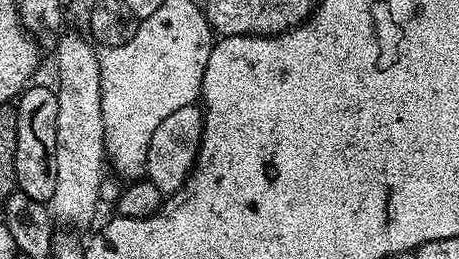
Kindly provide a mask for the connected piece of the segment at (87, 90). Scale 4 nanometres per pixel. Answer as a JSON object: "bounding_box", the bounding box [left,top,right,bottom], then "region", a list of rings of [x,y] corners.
{"bounding_box":[48,33,106,229],"region":[[[63,33],[58,37],[56,48],[56,193],[52,193],[48,210],[55,224],[65,225],[70,229],[86,227],[93,221],[94,214],[98,211],[98,198],[102,195],[102,163],[104,167],[106,159],[105,133],[100,109],[102,90],[98,51],[92,46],[91,40],[83,35]]]}

